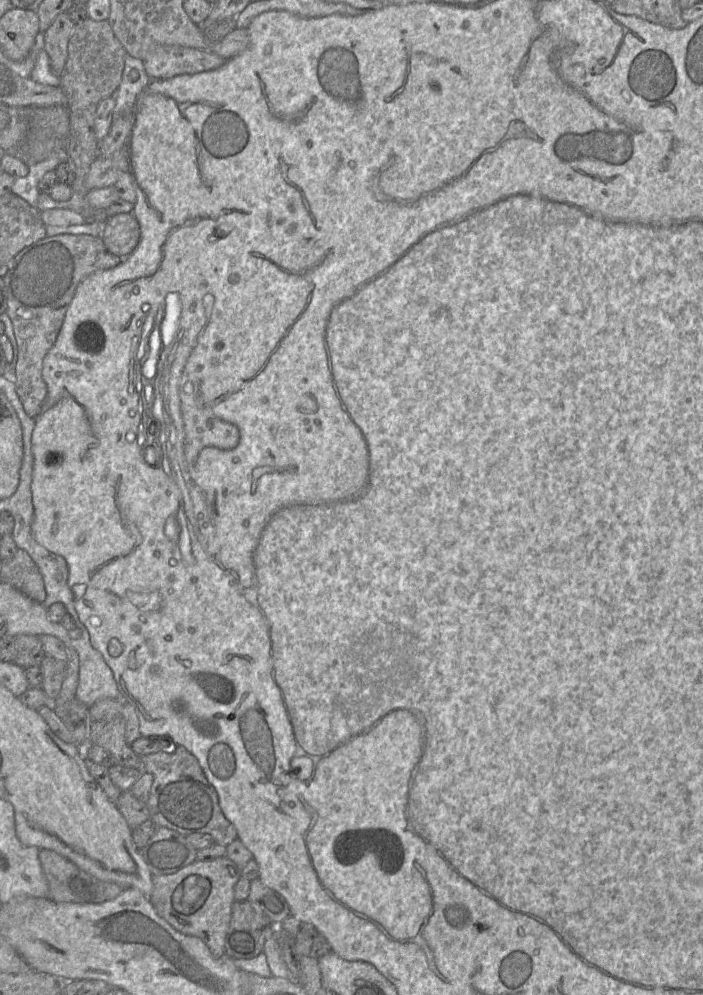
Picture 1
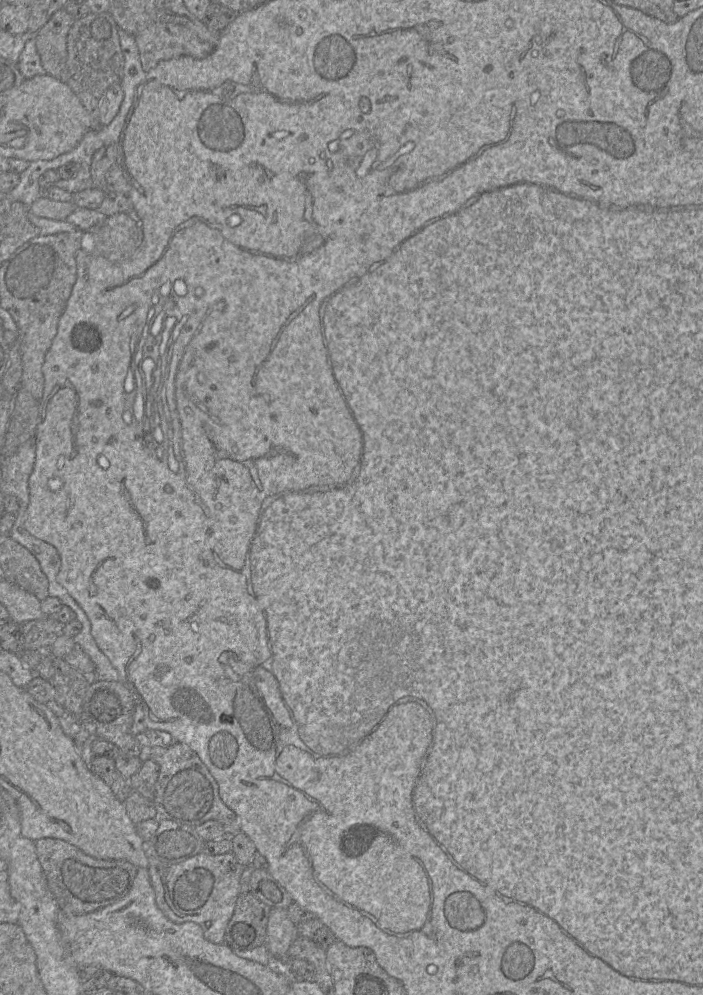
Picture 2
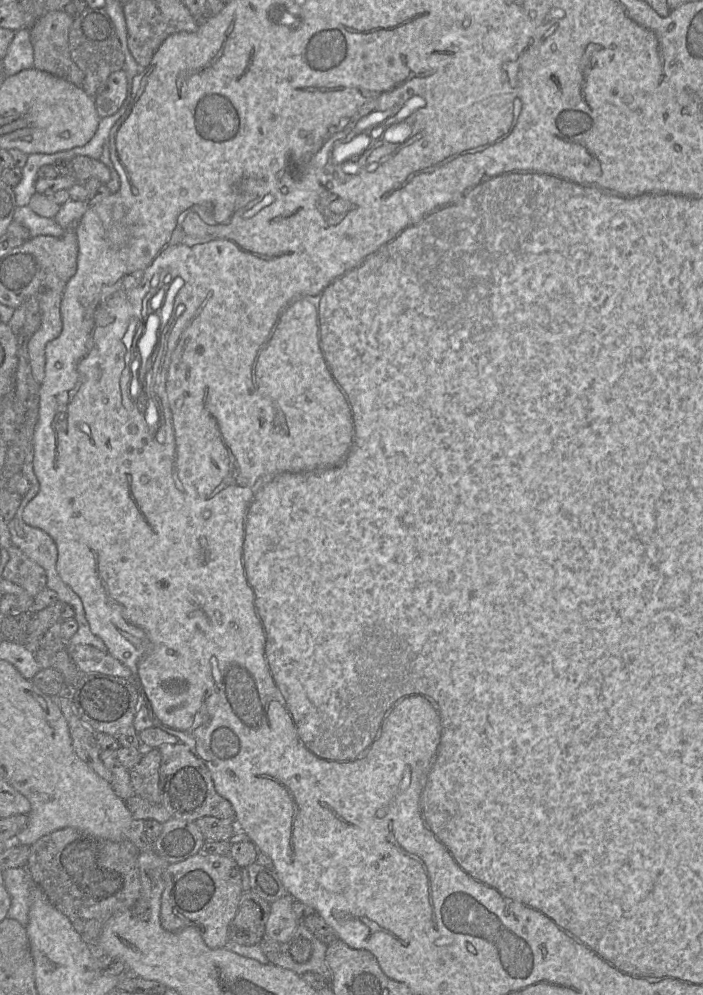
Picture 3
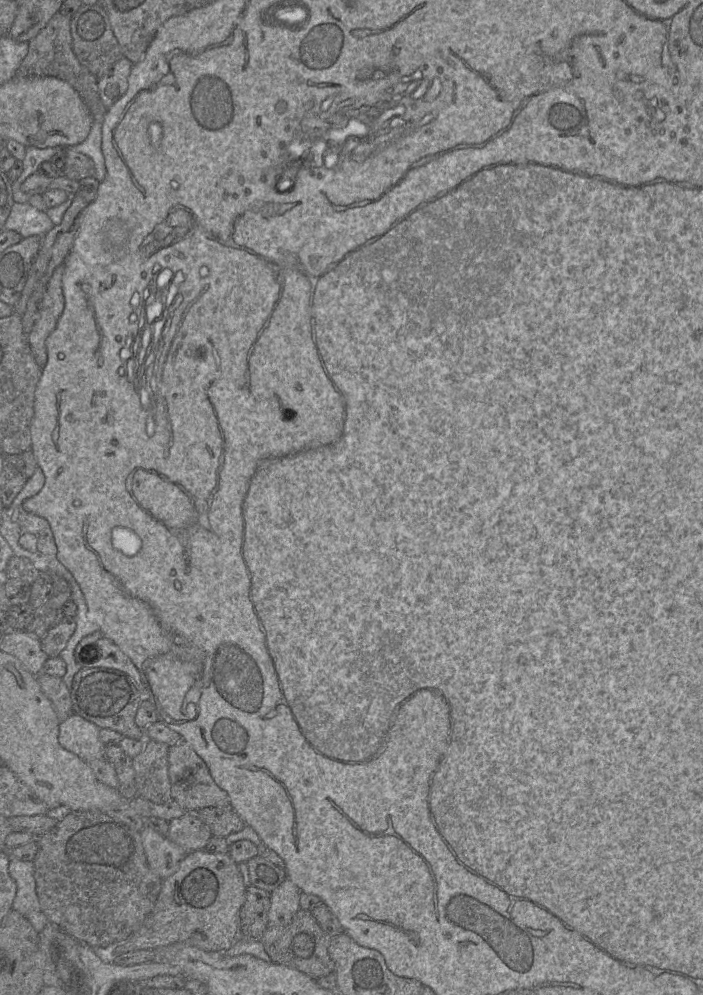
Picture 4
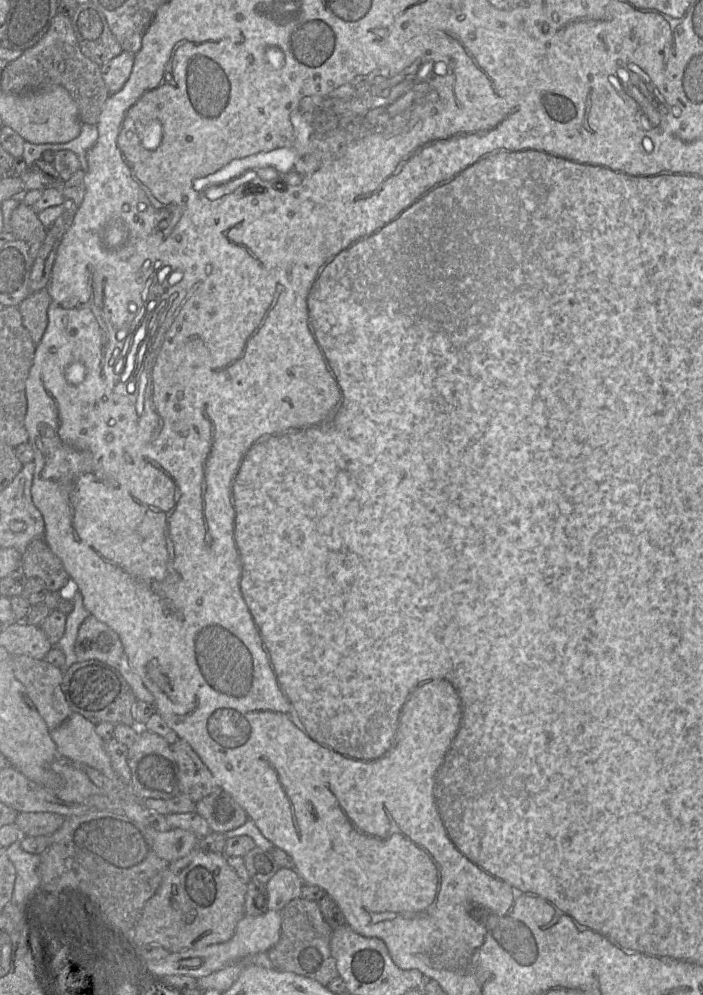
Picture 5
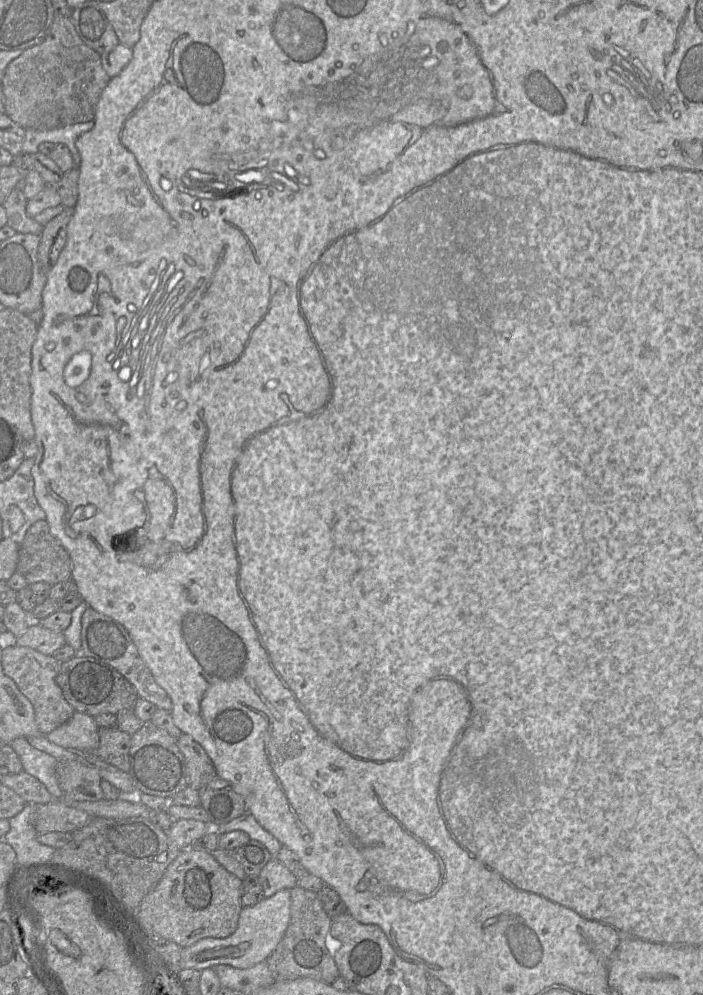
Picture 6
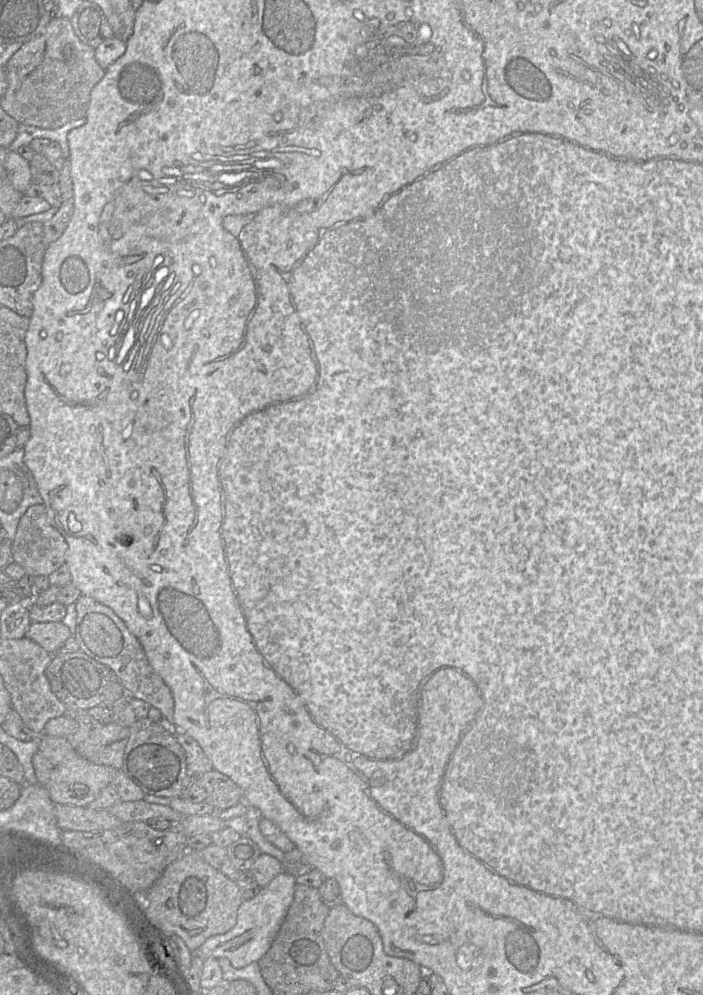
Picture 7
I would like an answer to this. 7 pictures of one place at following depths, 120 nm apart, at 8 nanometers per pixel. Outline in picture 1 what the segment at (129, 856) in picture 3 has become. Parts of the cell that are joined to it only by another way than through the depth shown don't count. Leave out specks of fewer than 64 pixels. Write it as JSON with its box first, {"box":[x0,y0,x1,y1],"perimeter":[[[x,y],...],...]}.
{"box":[39,849,124,904],"perimeter":[[[40,849],[39,859],[49,884],[49,898],[55,902],[98,904],[112,900],[124,891],[114,882],[102,881],[81,870],[53,850]]]}

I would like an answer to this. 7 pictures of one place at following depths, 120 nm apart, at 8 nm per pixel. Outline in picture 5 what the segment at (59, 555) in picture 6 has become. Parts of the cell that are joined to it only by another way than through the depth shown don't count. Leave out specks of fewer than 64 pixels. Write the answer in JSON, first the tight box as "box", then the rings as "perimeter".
{"box":[21,538,70,592],"perimeter":[[[44,538],[34,539],[28,544],[22,554],[21,571],[28,579],[42,579],[50,592],[60,592],[70,579],[62,561]]]}

